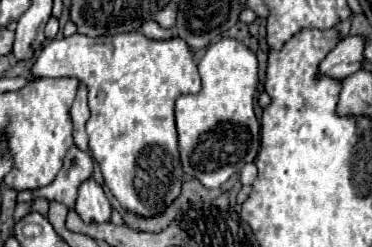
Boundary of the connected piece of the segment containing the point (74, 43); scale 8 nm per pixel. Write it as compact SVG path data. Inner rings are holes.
M121 33L115 37L103 35L97 39L85 35L71 35L65 39L53 39L35 57L31 67L31 79L43 77L75 77L87 87L91 117L87 121L89 151L97 161L103 181L121 203L123 211L135 213L139 217L161 215L181 193L183 169L179 161L177 129L175 129L175 99L185 93L197 93L201 89L201 79L197 65L191 59L191 49L183 39L153 41L145 35Z

